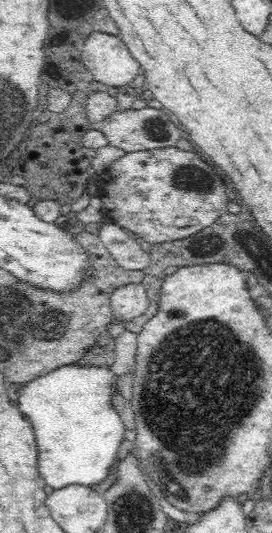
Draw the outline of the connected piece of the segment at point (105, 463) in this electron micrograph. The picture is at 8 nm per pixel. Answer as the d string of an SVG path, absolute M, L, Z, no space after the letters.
M68 363L48 371L46 375L38 375L26 381L24 387L18 391L16 407L34 427L33 436L38 445L38 469L46 485L60 489L73 483L85 486L99 484L108 475L112 463L118 460L118 447L124 440L126 430L118 412L112 406L118 376L119 372L106 365Z

